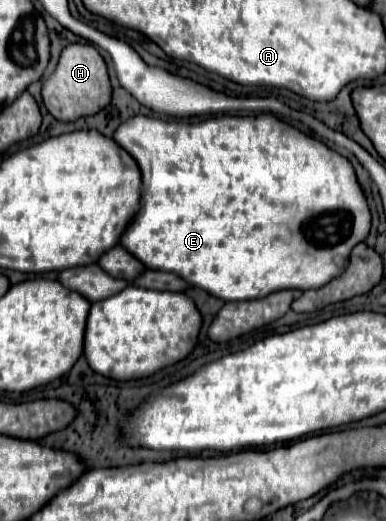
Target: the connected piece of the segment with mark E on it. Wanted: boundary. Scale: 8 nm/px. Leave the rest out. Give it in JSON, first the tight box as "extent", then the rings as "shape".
{"extent":[112,113,370,301],"shape":[[[270,113],[256,115],[256,117],[222,115],[222,117],[210,117],[210,119],[198,121],[194,125],[134,115],[134,117],[126,119],[114,131],[112,139],[134,157],[134,161],[138,163],[140,173],[142,173],[140,205],[132,217],[132,223],[124,229],[124,233],[120,237],[120,245],[128,253],[132,253],[140,263],[144,263],[146,269],[176,273],[188,285],[200,287],[200,289],[208,291],[210,295],[220,297],[224,301],[258,299],[258,297],[266,297],[278,289],[318,289],[318,287],[326,285],[330,277],[334,277],[334,271],[344,271],[344,265],[346,265],[346,259],[348,259],[352,247],[358,245],[360,241],[364,241],[370,231],[370,211],[366,205],[366,197],[356,181],[350,161],[344,159],[342,155],[338,155],[336,151],[328,149],[324,143],[300,133],[298,129],[286,125],[284,121],[276,119]]]}

